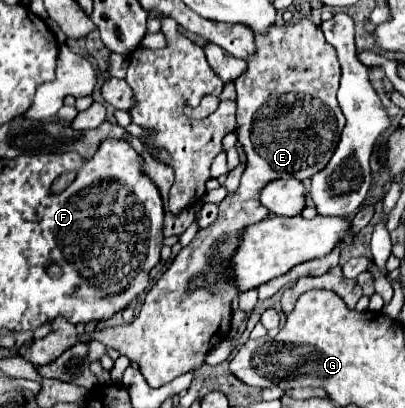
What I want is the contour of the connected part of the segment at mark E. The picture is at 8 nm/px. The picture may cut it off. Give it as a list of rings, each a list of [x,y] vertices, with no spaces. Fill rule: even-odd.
[[[307,18],[297,24],[273,26],[267,34],[255,36],[255,44],[257,54],[247,60],[249,70],[235,80],[237,134],[247,156],[239,190],[223,198],[217,220],[209,228],[199,230],[193,242],[179,252],[161,280],[147,292],[145,304],[131,324],[79,336],[75,324],[57,318],[51,322],[51,332],[45,338],[19,348],[19,356],[31,362],[33,368],[57,360],[57,356],[73,344],[99,340],[135,362],[147,384],[159,388],[199,368],[205,354],[227,338],[231,330],[231,302],[237,296],[237,288],[227,278],[225,262],[229,262],[229,256],[237,248],[241,228],[269,216],[269,210],[259,202],[261,188],[265,188],[269,180],[307,180],[321,172],[321,168],[329,164],[345,126],[345,116],[335,98],[341,76],[337,54],[319,26]],[[197,274],[203,274],[211,282],[213,292],[209,288],[199,288],[197,292],[187,290],[189,280]]]

